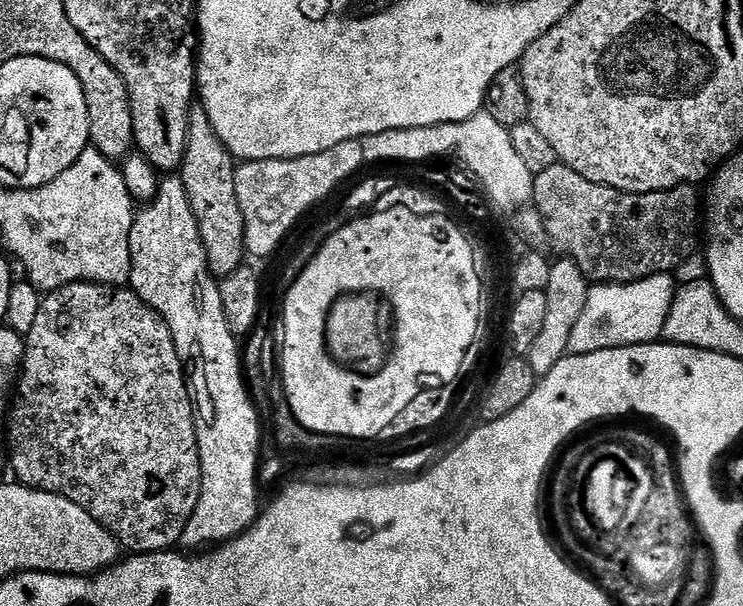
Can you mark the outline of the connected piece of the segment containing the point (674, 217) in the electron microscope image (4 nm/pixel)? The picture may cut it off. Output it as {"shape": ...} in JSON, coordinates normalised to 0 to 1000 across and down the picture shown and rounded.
{"shape":[[[750,267],[740,274],[738,281],[731,281],[719,290],[716,299],[716,328],[723,350],[725,350],[729,366],[735,373],[735,386],[738,388],[738,401],[746,411],[750,409],[755,424],[764,424],[774,431],[782,442],[783,452],[793,465],[803,469],[845,469],[856,462],[869,460],[872,455],[886,454],[888,450],[908,450],[910,441],[918,432],[923,432],[923,426],[929,426],[937,414],[937,388],[945,383],[945,323],[937,318],[938,312],[929,304],[915,304],[911,310],[903,310],[895,317],[871,317],[860,323],[852,317],[838,317],[837,314],[826,314],[821,307],[810,307],[794,300],[794,294],[783,294],[783,287],[778,287],[773,281],[767,281],[759,271]]]}

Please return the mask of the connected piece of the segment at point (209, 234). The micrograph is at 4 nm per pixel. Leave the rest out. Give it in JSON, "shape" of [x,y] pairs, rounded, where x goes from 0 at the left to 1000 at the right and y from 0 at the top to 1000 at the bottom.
{"shape":[[[268,175],[260,177],[257,188],[253,190],[250,254],[241,274],[240,287],[250,307],[250,327],[256,327],[256,340],[261,347],[261,360],[272,386],[277,432],[285,454],[292,459],[315,452],[315,446],[320,446],[331,429],[328,361],[320,340],[318,312],[319,276],[319,266],[304,248],[299,228],[288,221],[288,208],[283,208],[277,182]]]}

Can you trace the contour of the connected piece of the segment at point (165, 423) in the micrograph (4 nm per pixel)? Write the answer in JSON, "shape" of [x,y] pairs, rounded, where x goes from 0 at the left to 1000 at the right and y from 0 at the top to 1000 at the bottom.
{"shape":[[[104,465],[90,469],[75,482],[63,483],[47,510],[43,536],[35,546],[32,563],[32,599],[27,609],[24,632],[13,660],[8,688],[11,698],[11,752],[16,757],[20,790],[35,805],[48,805],[52,812],[71,812],[116,842],[162,898],[163,906],[178,914],[191,911],[223,911],[242,898],[245,875],[266,835],[266,815],[272,802],[272,769],[264,721],[264,683],[261,662],[250,625],[250,609],[234,571],[229,538],[206,512],[186,492],[172,472],[149,469],[120,469]]]}

